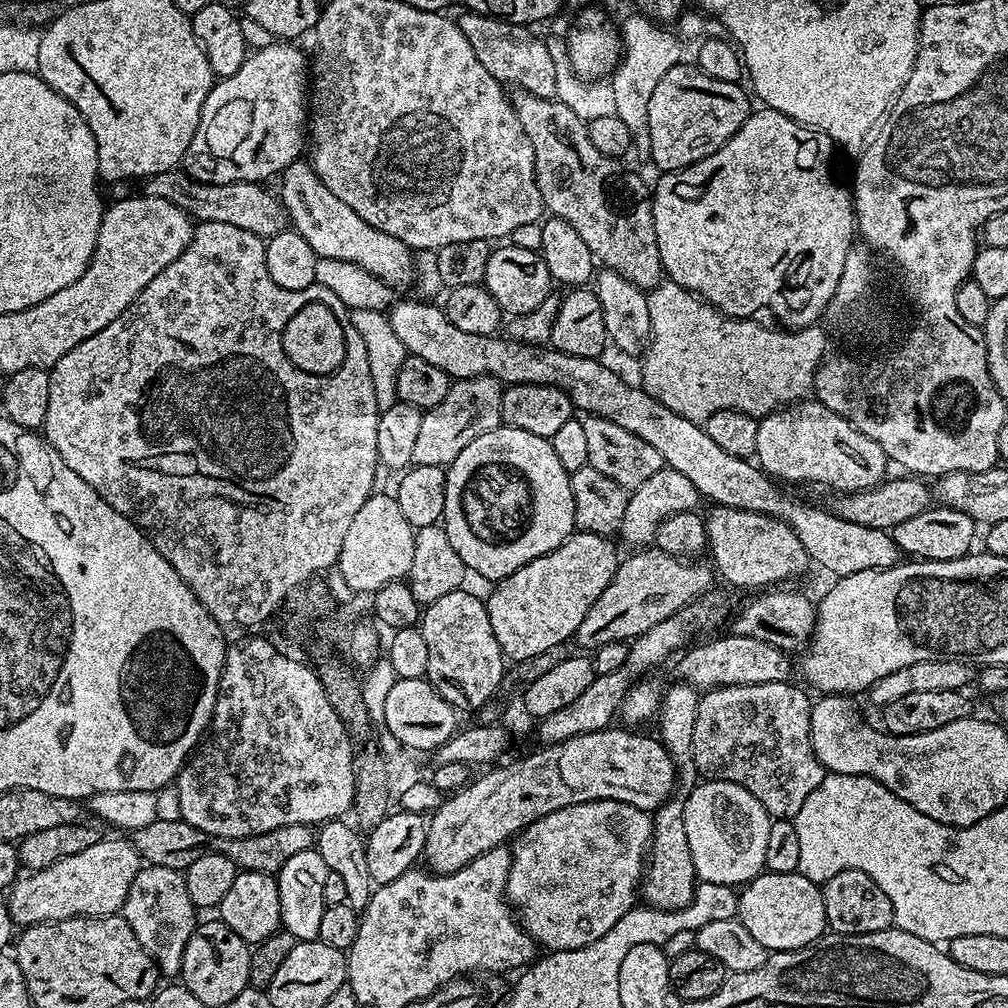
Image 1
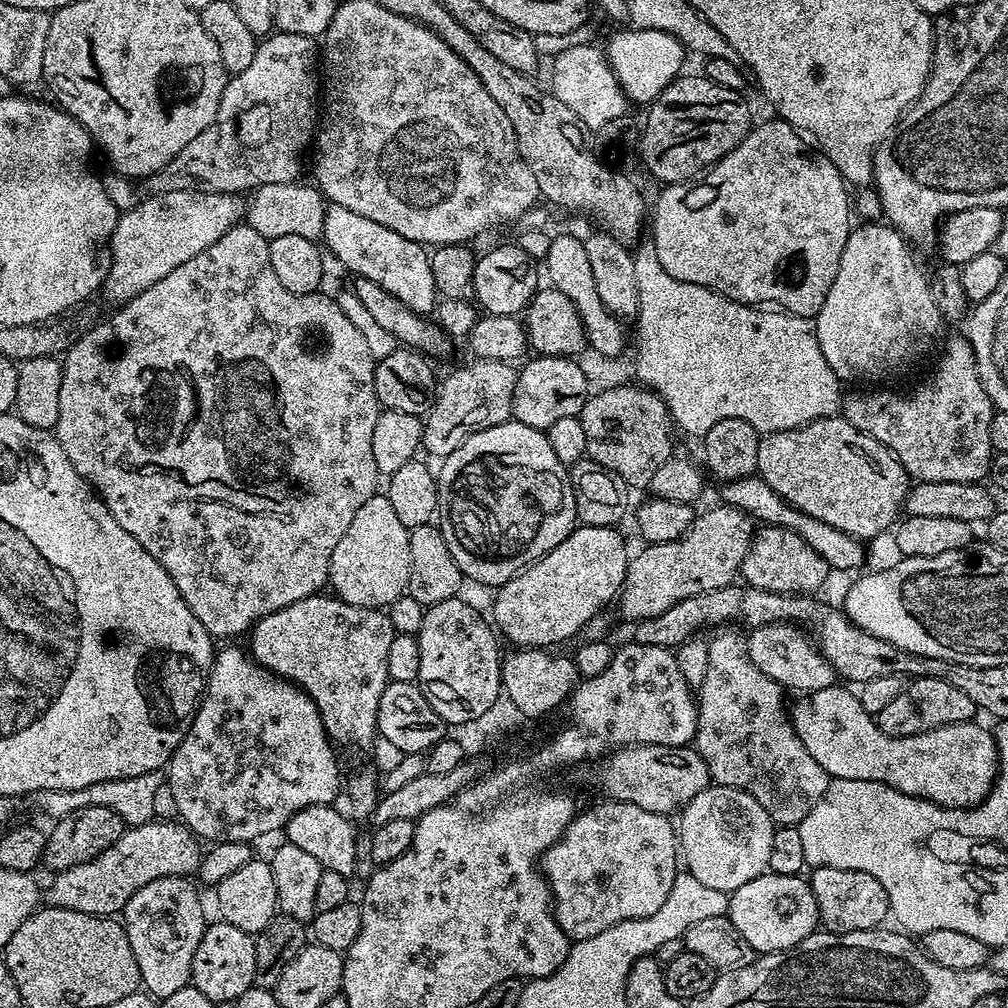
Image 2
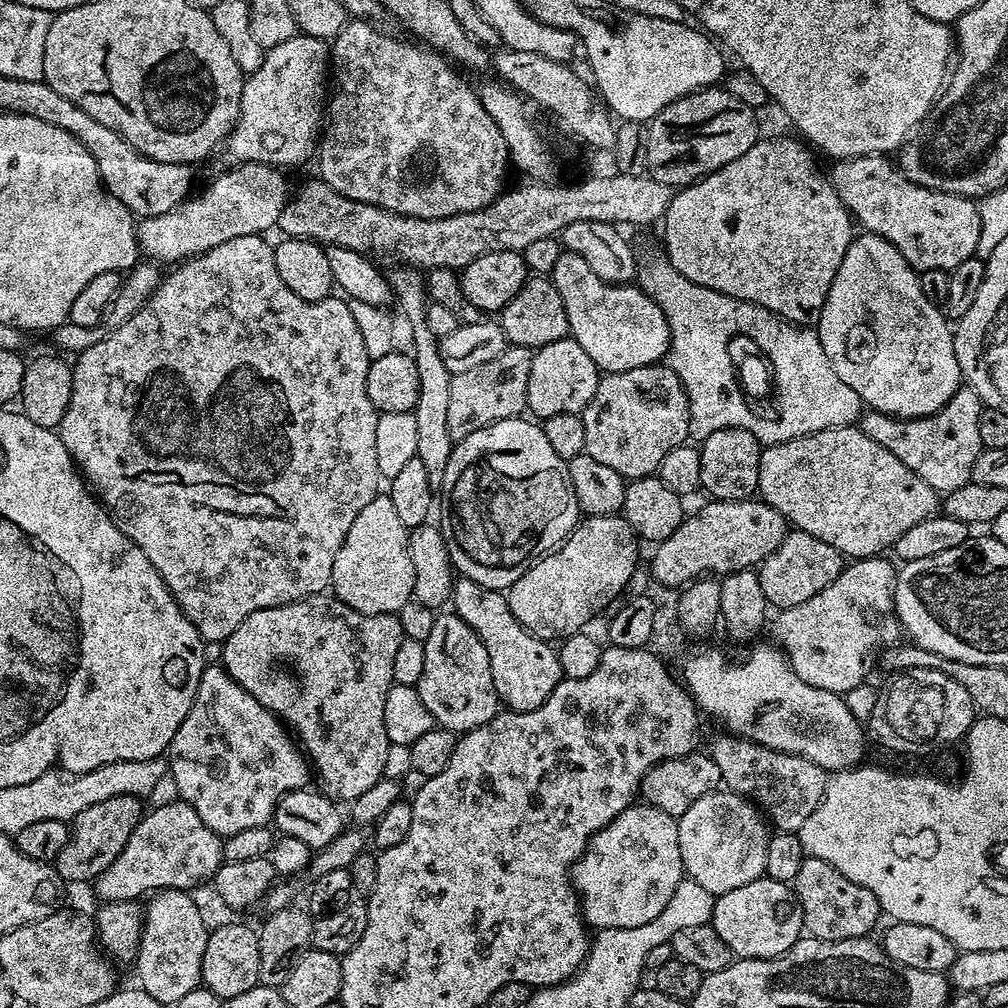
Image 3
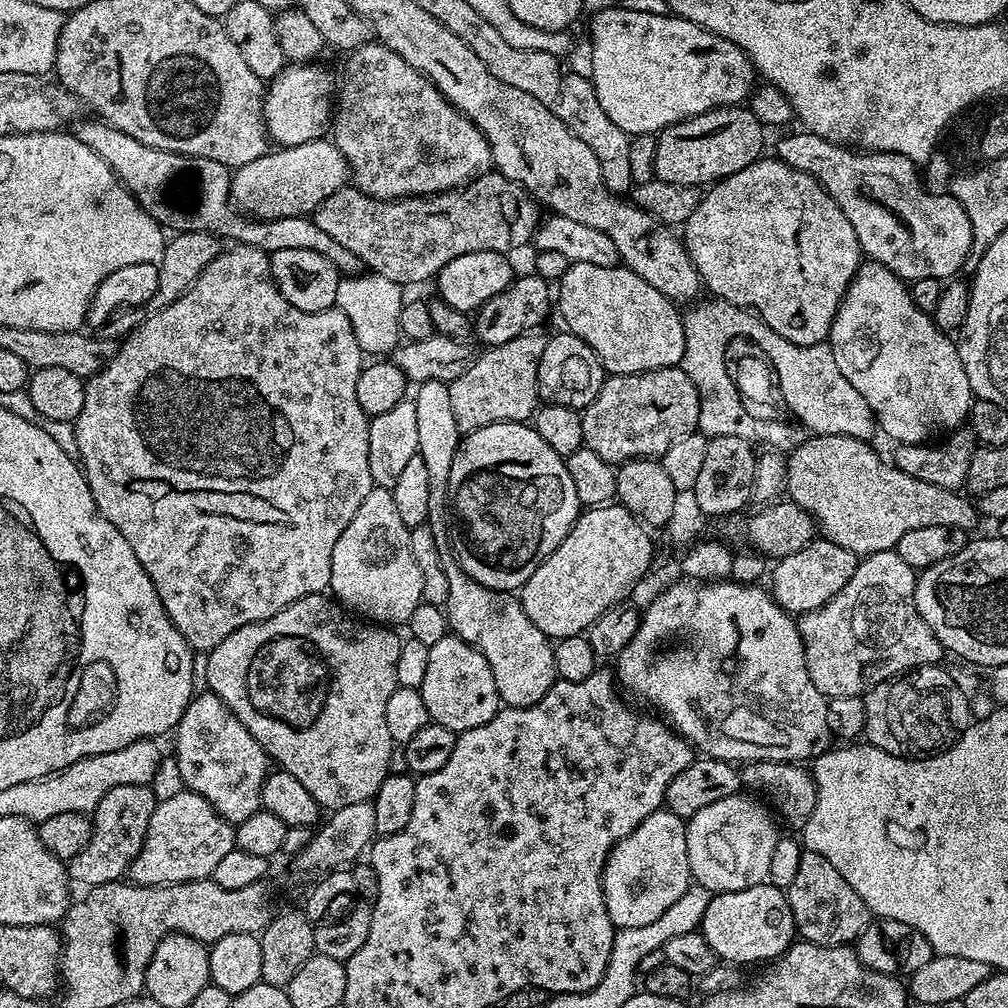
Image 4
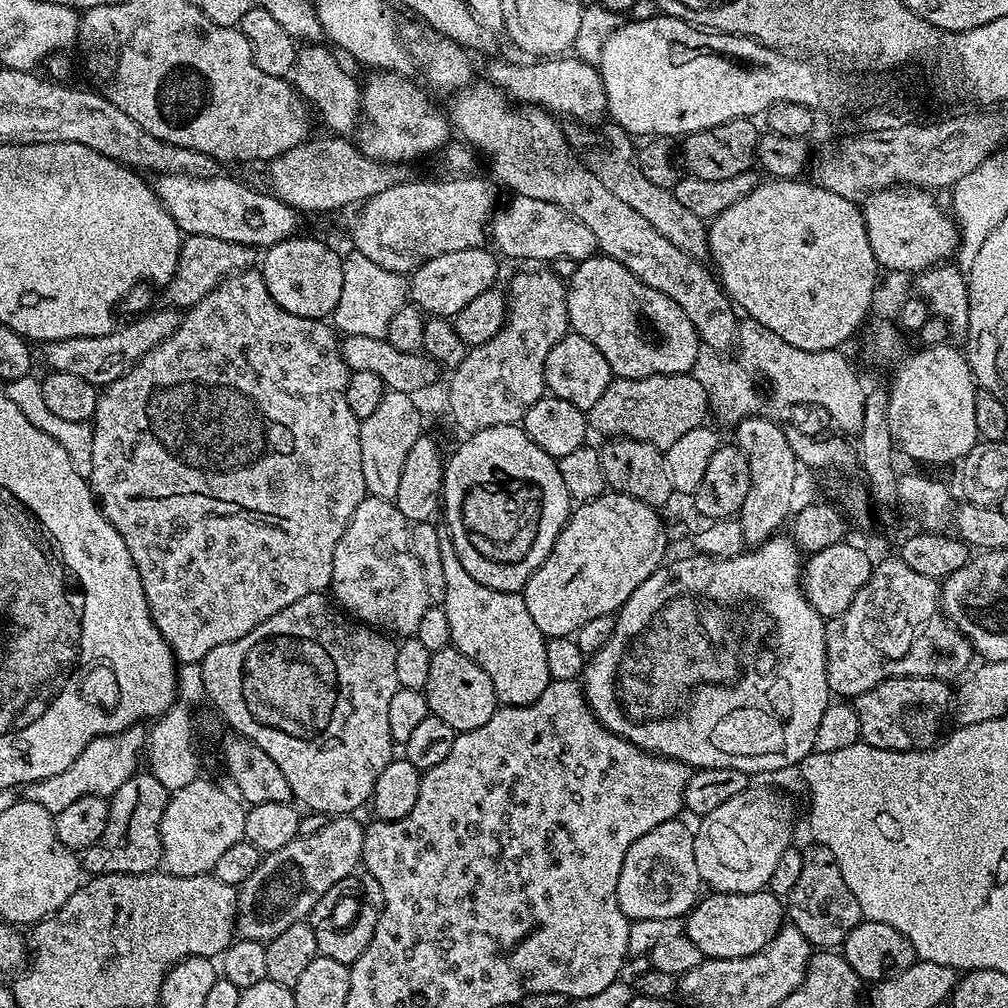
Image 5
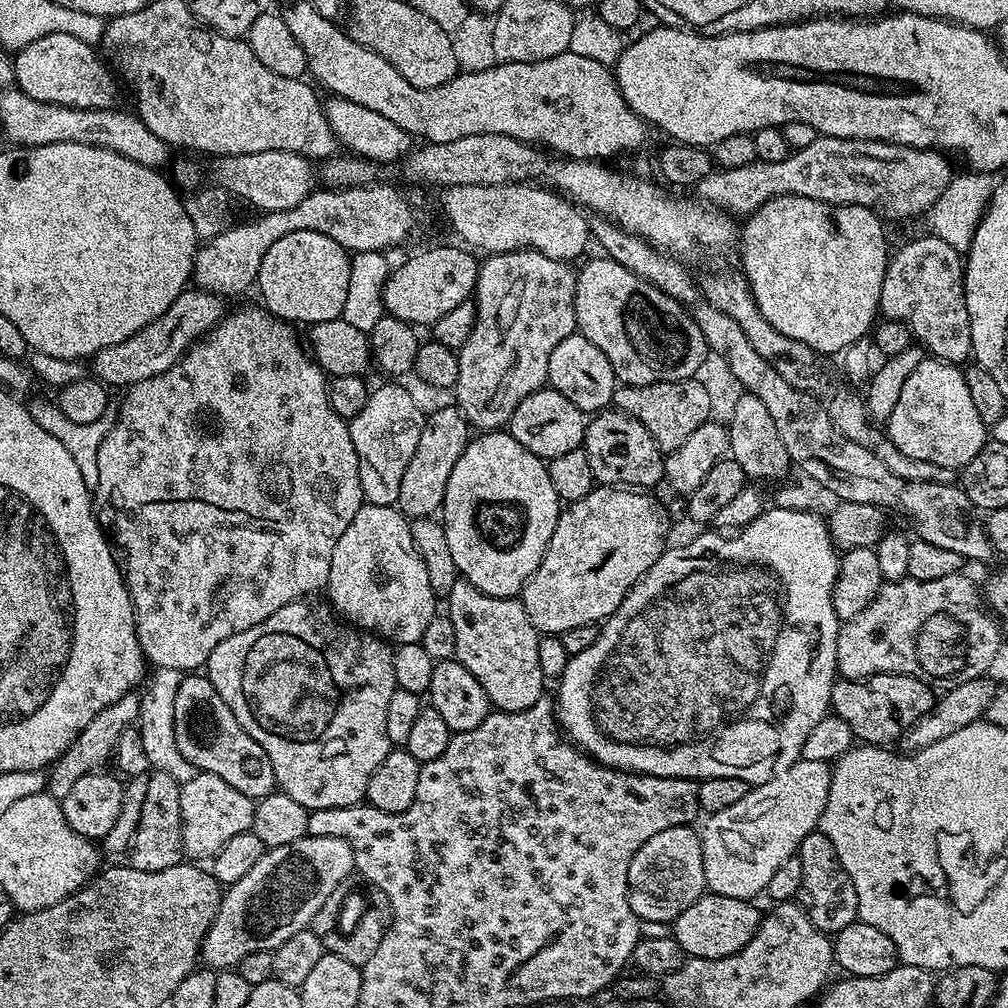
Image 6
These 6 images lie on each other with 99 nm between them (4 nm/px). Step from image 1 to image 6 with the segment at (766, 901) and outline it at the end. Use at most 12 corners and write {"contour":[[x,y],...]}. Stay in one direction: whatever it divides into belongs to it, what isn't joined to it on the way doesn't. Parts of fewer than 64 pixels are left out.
{"contour":[[705,894],[671,925],[685,957],[722,958],[760,929],[752,900]]}

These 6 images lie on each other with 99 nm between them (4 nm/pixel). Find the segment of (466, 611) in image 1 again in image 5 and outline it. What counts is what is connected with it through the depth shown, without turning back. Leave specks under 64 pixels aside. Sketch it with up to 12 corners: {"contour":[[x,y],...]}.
{"contour":[[451,646],[432,653],[423,690],[456,732],[496,713],[490,674]]}

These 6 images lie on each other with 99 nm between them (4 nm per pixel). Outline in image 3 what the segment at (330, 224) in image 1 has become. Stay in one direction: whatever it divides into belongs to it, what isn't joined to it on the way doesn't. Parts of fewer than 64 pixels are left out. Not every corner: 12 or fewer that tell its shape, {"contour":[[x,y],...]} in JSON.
{"contour":[[415,268],[387,273],[418,366],[416,457],[439,490],[454,447],[450,382]]}

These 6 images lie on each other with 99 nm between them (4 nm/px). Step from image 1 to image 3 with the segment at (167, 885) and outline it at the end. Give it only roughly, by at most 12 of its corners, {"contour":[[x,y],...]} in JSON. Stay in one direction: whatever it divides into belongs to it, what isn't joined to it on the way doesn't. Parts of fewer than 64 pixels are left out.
{"contour":[[191,891],[142,912],[137,981],[175,1006],[202,984],[210,928]]}

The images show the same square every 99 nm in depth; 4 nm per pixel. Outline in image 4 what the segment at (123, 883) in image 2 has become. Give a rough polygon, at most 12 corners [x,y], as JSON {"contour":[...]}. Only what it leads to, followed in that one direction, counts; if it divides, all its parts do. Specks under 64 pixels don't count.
{"contour":[[187,790],[159,801],[128,867],[142,886],[206,880],[234,825]]}

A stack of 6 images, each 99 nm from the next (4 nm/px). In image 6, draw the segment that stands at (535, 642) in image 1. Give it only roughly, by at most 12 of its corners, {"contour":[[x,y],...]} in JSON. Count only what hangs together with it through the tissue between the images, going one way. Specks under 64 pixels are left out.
{"contour":[[597,486],[560,513],[522,603],[607,620],[669,547],[665,505]]}

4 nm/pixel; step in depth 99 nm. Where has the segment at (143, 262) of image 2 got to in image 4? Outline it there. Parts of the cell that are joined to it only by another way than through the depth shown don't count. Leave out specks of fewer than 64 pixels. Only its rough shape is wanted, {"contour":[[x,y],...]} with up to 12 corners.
{"contour":[[331,139],[232,172],[257,220],[308,216],[349,180]]}

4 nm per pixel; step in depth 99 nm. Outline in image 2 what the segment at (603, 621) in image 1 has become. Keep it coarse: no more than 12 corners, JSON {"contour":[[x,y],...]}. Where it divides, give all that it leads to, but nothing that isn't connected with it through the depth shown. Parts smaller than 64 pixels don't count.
{"contour":[[742,510],[701,511],[680,540],[628,561],[631,622],[740,576],[754,539]]}

